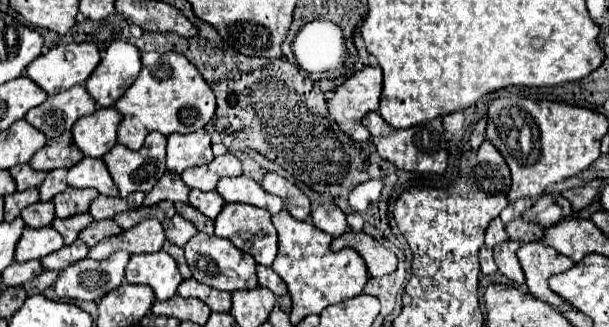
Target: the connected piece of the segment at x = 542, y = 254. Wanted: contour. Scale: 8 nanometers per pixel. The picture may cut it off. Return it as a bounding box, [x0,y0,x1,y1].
[517,240,573,308]

